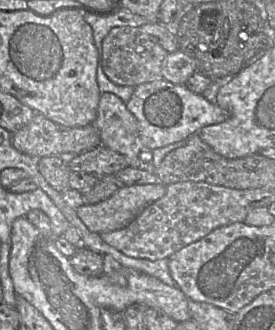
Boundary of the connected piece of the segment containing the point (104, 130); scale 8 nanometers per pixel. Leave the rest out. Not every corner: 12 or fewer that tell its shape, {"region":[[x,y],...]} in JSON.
{"region":[[100,94],[92,124],[101,144],[129,167],[143,157],[136,118],[116,95]]}

